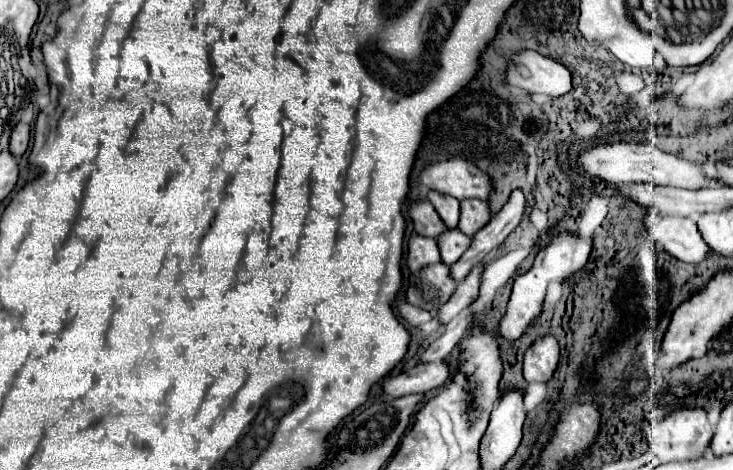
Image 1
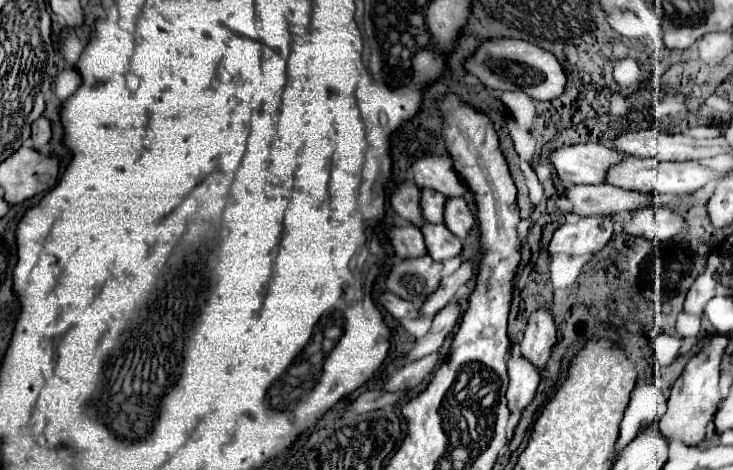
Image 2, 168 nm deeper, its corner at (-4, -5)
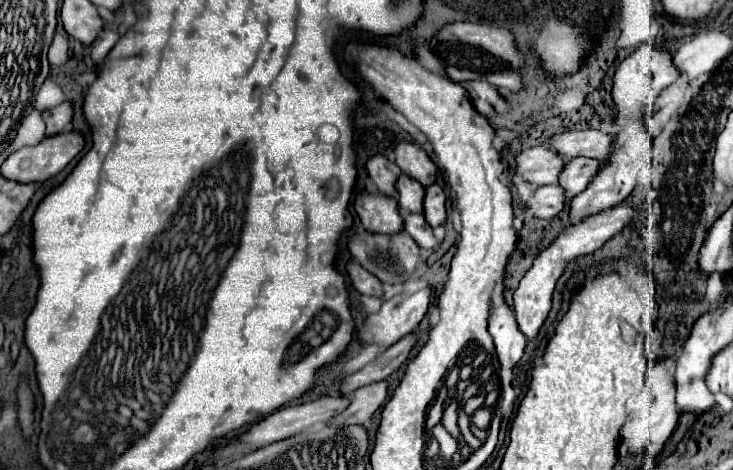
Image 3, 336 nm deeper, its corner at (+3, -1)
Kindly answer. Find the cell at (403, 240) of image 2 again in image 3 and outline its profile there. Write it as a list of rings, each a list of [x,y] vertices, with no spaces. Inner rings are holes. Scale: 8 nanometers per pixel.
[[[362,193],[354,201],[354,209],[364,229],[370,233],[394,235],[404,231],[400,207],[392,197],[374,197],[370,193]]]

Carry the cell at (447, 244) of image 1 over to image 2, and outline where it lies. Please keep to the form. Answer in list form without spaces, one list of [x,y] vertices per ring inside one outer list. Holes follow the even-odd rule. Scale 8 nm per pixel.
[[[423,225],[421,233],[425,237],[425,245],[427,245],[427,253],[435,259],[435,261],[443,261],[449,257],[457,257],[461,253],[461,241],[443,225]]]

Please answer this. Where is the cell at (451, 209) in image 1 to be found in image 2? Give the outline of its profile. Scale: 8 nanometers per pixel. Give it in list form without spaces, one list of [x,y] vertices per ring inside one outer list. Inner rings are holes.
[[[421,189],[421,215],[427,223],[443,223],[443,201],[445,197],[441,193],[435,193],[431,189]]]

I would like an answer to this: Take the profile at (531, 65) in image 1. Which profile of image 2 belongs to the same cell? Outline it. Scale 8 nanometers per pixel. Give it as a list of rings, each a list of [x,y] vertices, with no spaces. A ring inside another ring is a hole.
[[[513,37],[487,39],[465,59],[463,67],[489,89],[523,91],[537,101],[551,101],[565,89],[565,73],[559,61],[555,61],[555,57],[551,57],[551,53],[547,53],[545,49]]]

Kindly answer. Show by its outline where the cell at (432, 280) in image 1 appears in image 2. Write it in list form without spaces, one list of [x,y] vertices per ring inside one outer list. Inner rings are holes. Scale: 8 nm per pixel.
[[[429,255],[403,259],[391,267],[391,271],[385,277],[385,285],[391,293],[419,307],[423,297],[429,297],[431,291],[439,287],[441,269],[443,265],[435,263]]]

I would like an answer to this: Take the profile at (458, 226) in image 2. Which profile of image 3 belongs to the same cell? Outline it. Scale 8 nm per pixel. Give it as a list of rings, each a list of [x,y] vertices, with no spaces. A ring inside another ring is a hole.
[[[440,185],[426,187],[424,217],[432,227],[440,227],[446,223],[446,195]]]

